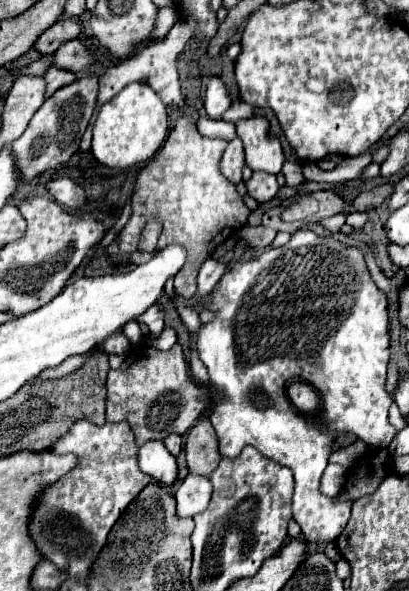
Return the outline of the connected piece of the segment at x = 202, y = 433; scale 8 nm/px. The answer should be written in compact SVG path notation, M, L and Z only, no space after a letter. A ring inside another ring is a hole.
M202 418L190 432L186 442L186 458L192 474L210 476L222 460L218 450L218 438L208 418Z

